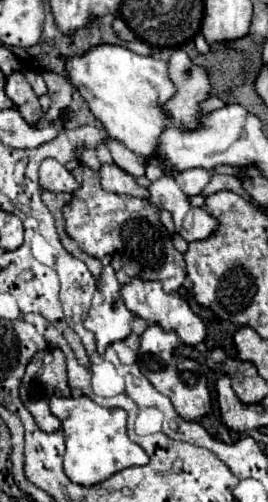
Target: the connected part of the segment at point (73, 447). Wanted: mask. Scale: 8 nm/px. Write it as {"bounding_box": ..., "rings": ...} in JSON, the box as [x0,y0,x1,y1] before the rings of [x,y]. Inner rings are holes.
{"bounding_box":[50,396,148,486],"rings":[[[88,396],[78,398],[52,398],[50,410],[62,422],[66,436],[66,454],[64,454],[64,474],[80,484],[94,486],[108,480],[112,474],[130,468],[148,464],[146,452],[134,444],[126,434],[126,412],[120,408],[104,408],[92,402]]]}

